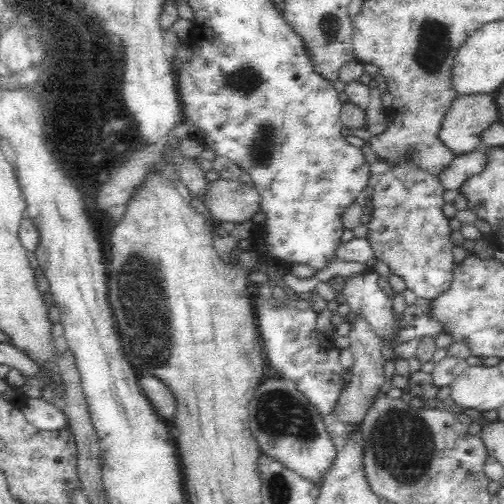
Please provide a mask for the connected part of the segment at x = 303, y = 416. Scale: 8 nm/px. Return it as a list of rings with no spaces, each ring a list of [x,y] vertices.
[[[268,375],[256,388],[248,408],[248,426],[261,455],[292,470],[310,485],[322,487],[340,451],[328,432],[328,416],[318,411],[318,407],[310,402],[308,395],[298,390],[293,380],[270,378]]]

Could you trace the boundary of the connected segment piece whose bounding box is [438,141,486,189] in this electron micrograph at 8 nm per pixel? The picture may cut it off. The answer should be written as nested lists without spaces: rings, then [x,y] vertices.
[[[480,141],[476,150],[454,157],[450,164],[439,172],[438,177],[446,189],[460,189],[470,176],[482,170],[485,162],[485,147]]]

